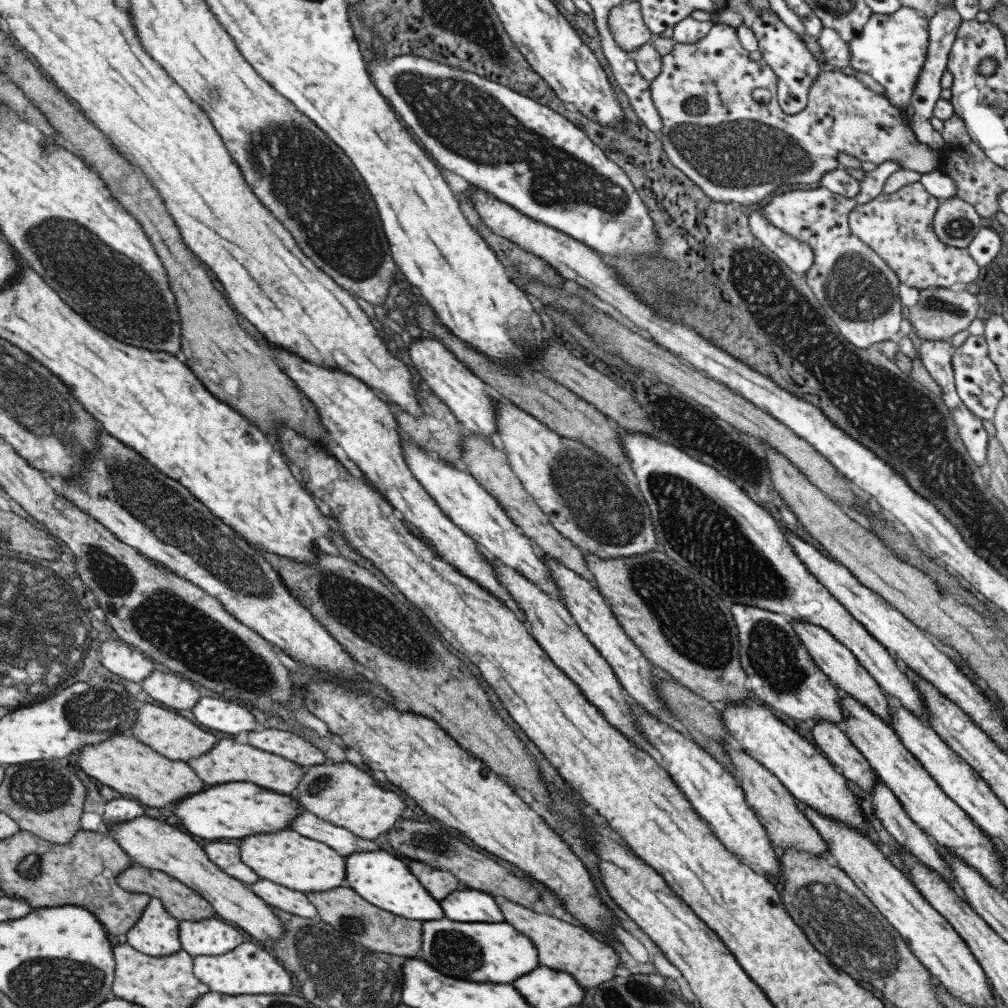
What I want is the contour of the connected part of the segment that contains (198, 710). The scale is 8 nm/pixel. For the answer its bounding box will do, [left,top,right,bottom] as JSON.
[191,698,255,734]

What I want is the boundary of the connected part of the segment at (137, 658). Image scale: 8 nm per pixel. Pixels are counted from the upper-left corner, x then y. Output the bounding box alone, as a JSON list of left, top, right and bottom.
[99,639,152,682]

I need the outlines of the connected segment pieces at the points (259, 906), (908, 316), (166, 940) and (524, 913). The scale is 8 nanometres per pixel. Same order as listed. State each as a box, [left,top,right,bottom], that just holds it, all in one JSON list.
[[103,814,283,946],[903,287,979,341],[125,898,180,956],[499,902,619,986]]

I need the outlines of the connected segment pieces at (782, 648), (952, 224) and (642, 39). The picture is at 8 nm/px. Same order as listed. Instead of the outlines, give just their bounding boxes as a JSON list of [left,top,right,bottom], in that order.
[[730,604,842,727],[932,196,984,248],[607,1,651,52]]

